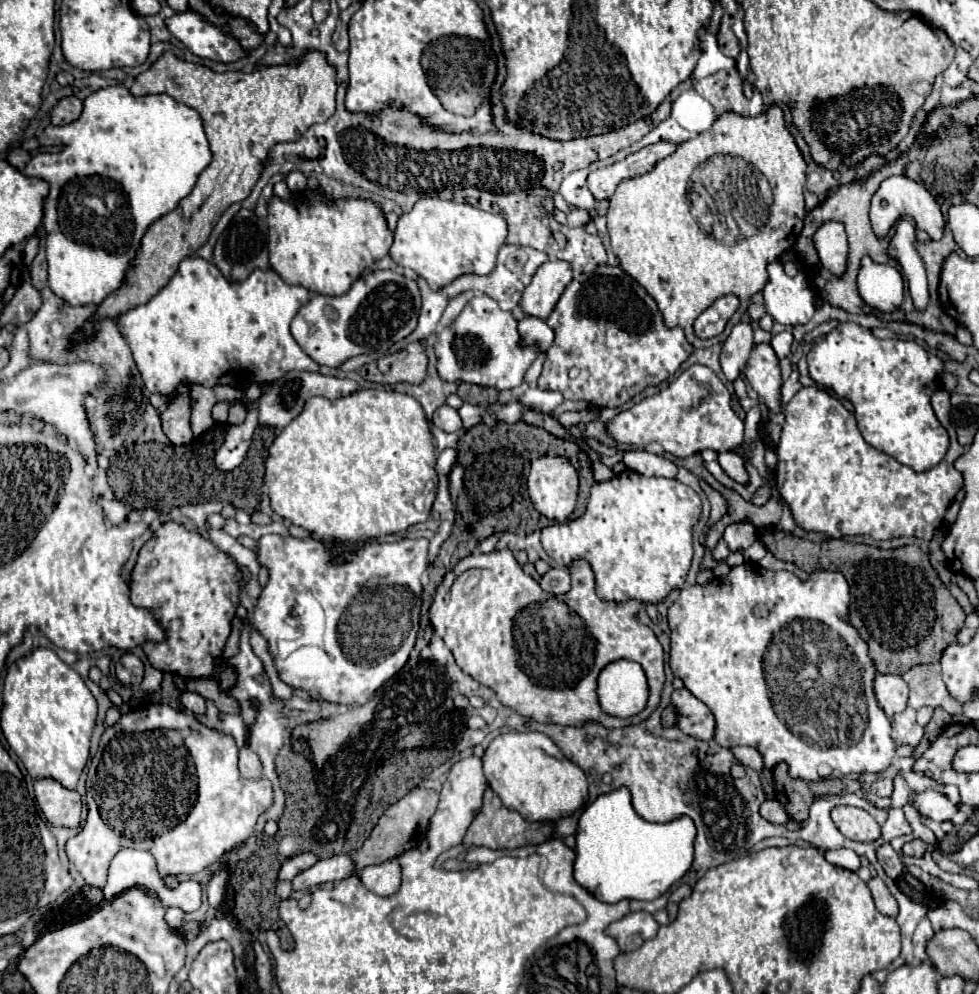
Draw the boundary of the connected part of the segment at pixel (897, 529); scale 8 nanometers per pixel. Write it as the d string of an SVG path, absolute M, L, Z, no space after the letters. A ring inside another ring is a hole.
M817 386L801 388L785 406L785 426L777 444L779 462L775 470L775 486L791 506L795 522L805 530L823 532L831 538L867 534L875 540L899 536L931 540L963 486L961 472L953 468L953 462L963 454L963 446L957 442L955 428L949 422L949 392L935 392L931 404L945 430L951 430L951 448L935 468L917 474L869 446L857 428L855 416L829 392ZM925 506L937 510L939 522L933 524L923 518Z

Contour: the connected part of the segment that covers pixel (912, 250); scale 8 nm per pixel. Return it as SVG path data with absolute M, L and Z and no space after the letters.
M899 220L895 226L895 238L891 240L887 254L889 258L895 258L903 274L907 276L909 292L913 298L913 304L917 310L925 310L927 300L929 300L929 290L927 290L927 270L923 264L921 254L917 252L917 236L915 236L915 226L909 220Z

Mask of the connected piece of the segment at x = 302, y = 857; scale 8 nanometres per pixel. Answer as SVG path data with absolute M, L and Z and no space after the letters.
M311 852L297 854L297 856L293 856L293 858L289 858L289 860L283 862L283 866L281 866L277 878L279 878L279 880L287 880L287 882L291 882L299 872L311 868L315 862L317 862L317 856L311 854Z

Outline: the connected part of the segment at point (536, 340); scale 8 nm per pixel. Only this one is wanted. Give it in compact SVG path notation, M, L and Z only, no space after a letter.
M525 316L519 322L519 334L523 344L537 344L541 352L549 350L549 346L553 344L553 330L543 318L537 316Z

